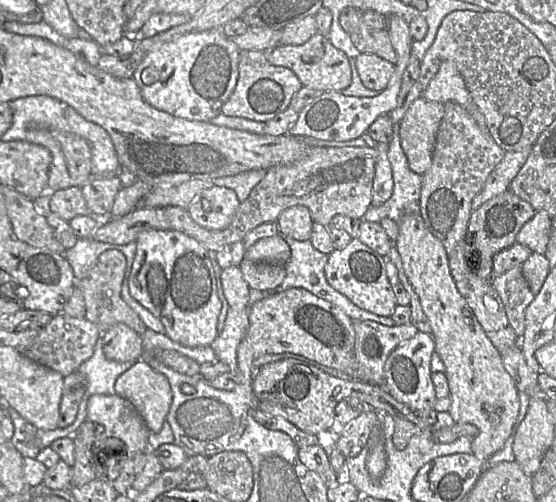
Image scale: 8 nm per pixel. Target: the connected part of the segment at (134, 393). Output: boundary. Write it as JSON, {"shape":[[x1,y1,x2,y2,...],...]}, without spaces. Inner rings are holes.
{"shape":[[140,359,118,377,114,389,116,395,126,399,136,409,149,432,158,433,161,430,172,403,172,391,165,375]]}

